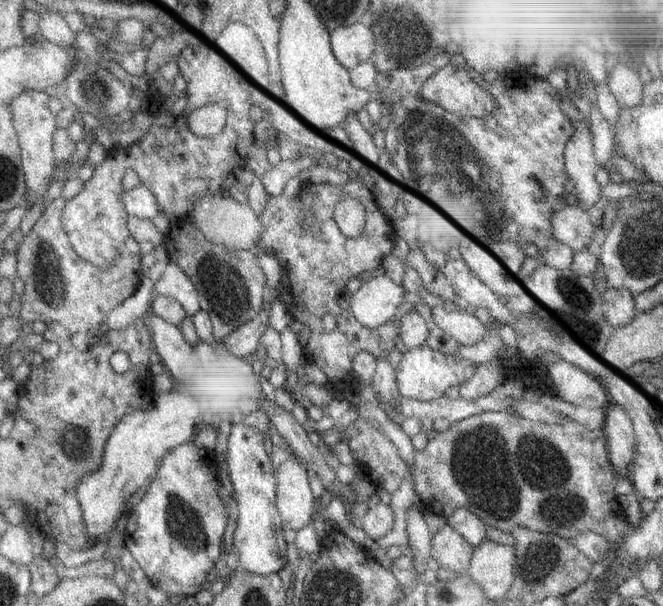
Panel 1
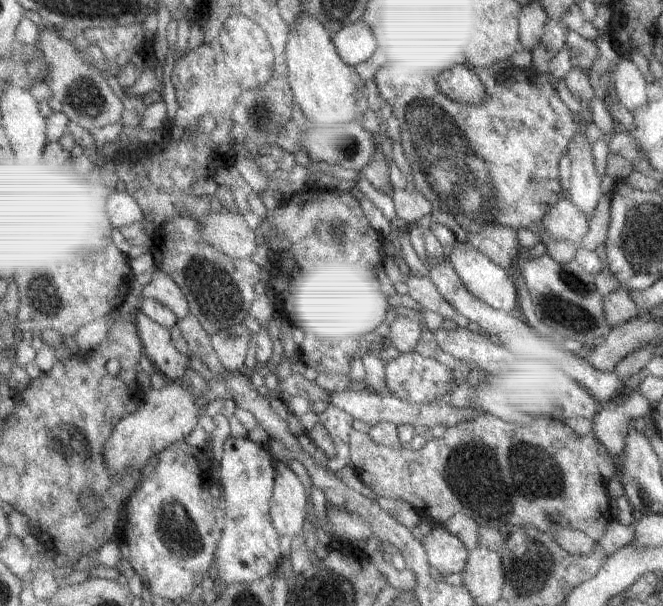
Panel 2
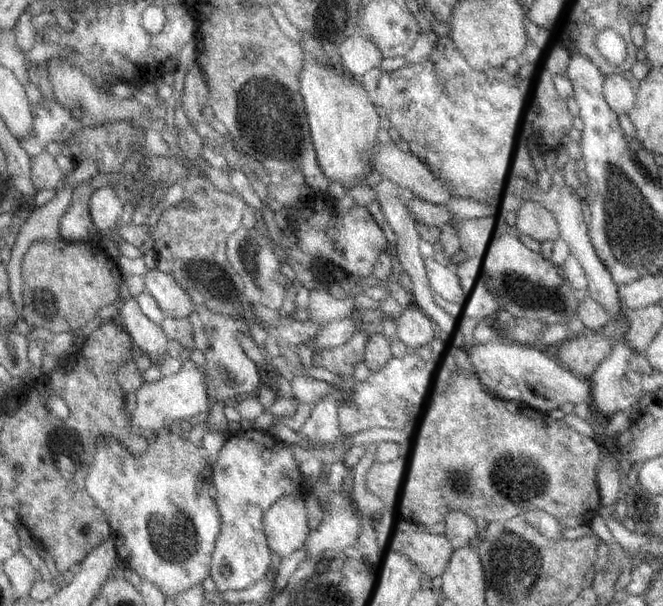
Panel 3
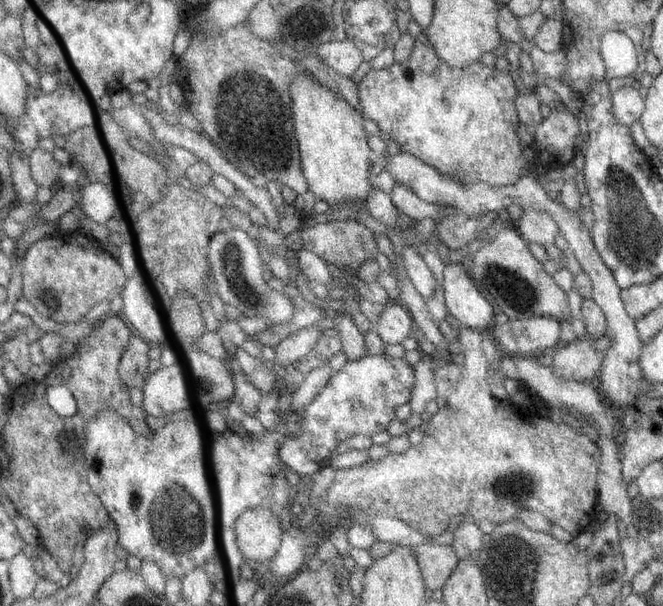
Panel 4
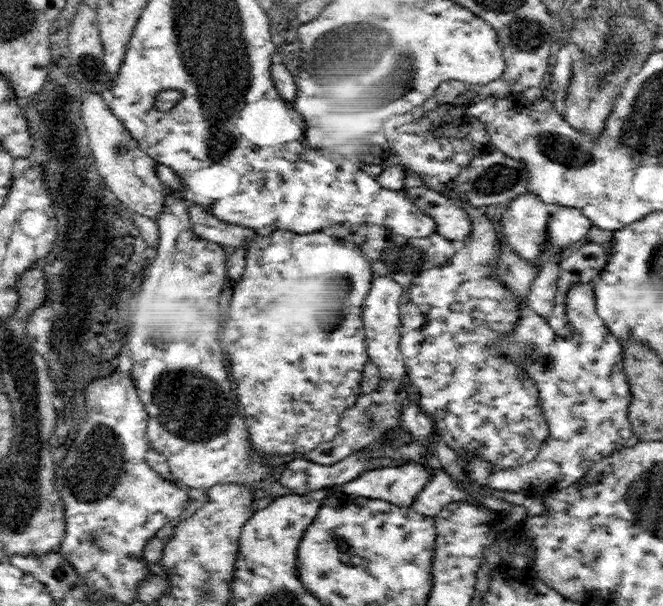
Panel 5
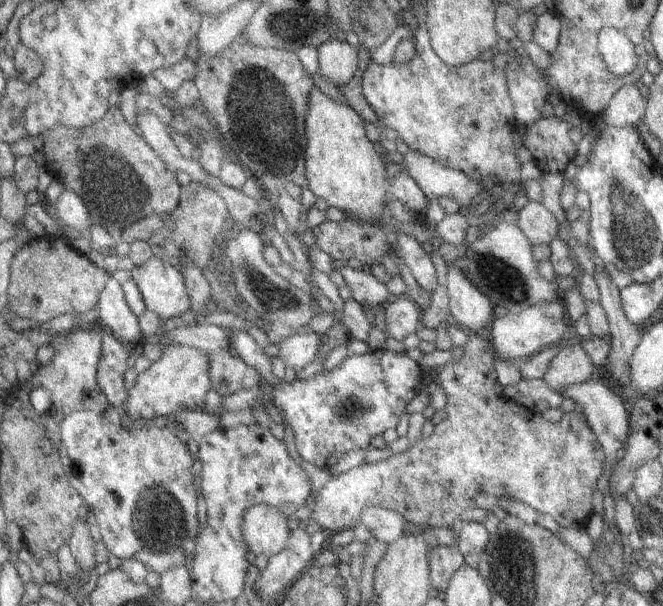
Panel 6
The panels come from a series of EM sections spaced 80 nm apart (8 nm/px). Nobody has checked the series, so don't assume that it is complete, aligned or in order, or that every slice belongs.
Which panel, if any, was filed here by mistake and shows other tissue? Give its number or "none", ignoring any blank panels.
5

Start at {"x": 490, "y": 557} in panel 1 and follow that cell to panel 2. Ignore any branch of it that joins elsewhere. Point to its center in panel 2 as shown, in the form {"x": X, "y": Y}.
{"x": 485, "y": 576}

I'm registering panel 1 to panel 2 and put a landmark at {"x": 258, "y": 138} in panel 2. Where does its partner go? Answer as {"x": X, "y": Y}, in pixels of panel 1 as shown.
{"x": 265, "y": 128}

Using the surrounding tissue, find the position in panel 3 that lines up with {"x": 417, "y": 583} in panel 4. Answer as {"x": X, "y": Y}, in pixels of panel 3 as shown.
{"x": 412, "y": 575}

